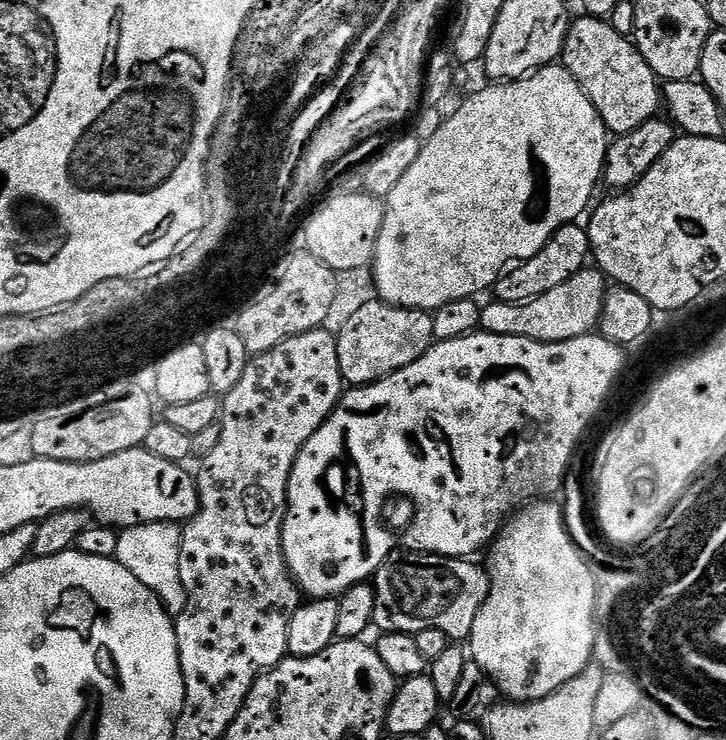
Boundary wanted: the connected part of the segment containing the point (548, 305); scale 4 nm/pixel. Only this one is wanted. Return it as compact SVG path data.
M585 266L578 274L574 274L574 278L566 278L566 282L562 282L562 286L557 286L555 290L549 290L547 294L542 294L542 298L534 298L525 304L491 302L492 304L487 305L485 303L480 309L480 328L490 334L530 338L531 340L541 340L547 344L589 335L600 322L606 295L604 284L606 285L606 277L599 267Z

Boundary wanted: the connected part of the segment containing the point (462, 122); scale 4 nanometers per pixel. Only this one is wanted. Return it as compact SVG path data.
M549 66L525 76L523 80L492 82L487 86L489 88L474 93L465 104L458 105L453 116L445 115L441 119L440 128L434 138L421 143L414 166L406 170L405 176L398 181L398 186L394 186L394 190L390 190L386 197L382 230L378 234L376 254L370 265L370 273L372 272L376 279L375 295L386 304L393 304L396 308L420 308L424 312L433 313L437 308L446 306L446 302L479 297L479 292L484 292L487 288L489 291L495 285L496 279L505 268L526 258L534 258L534 254L538 254L538 250L542 250L542 246L550 242L550 238L559 228L579 221L579 216L583 217L586 209L593 203L592 191L596 184L598 188L602 180L604 155L610 136L602 118L578 86L578 82L572 79L572 75L563 66Z

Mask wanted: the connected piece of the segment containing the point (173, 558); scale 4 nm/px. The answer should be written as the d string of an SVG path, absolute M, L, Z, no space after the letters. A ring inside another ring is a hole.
M175 523L139 524L133 528L125 528L120 532L115 554L120 565L145 584L173 618L184 613L188 601L188 591L184 588L180 573L181 535L181 529Z

